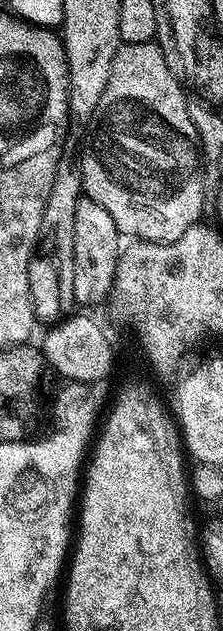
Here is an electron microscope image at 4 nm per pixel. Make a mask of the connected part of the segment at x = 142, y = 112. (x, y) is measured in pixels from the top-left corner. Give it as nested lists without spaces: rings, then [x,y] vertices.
[[[155,41],[120,44],[113,59],[113,71],[109,71],[109,83],[105,83],[105,91],[101,91],[101,99],[86,122],[83,146],[77,149],[83,193],[109,211],[120,234],[127,236],[128,233],[131,239],[164,243],[175,241],[202,218],[199,216],[203,213],[205,198],[199,136],[197,127],[193,127],[193,119],[189,119],[189,97],[183,94],[184,86],[173,65],[171,70],[167,61],[170,61],[168,54]]]

